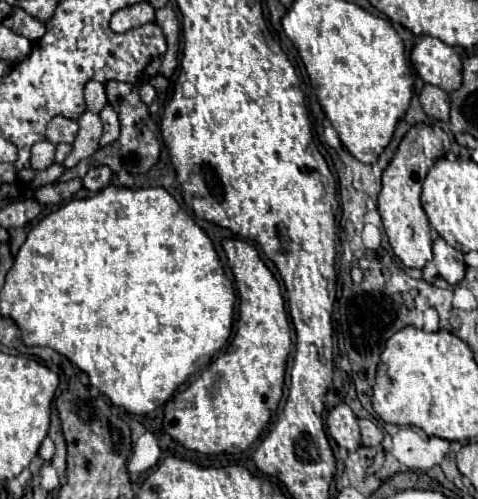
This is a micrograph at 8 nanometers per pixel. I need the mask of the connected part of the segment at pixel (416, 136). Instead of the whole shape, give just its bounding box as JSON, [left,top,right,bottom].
[378,123,444,269]

